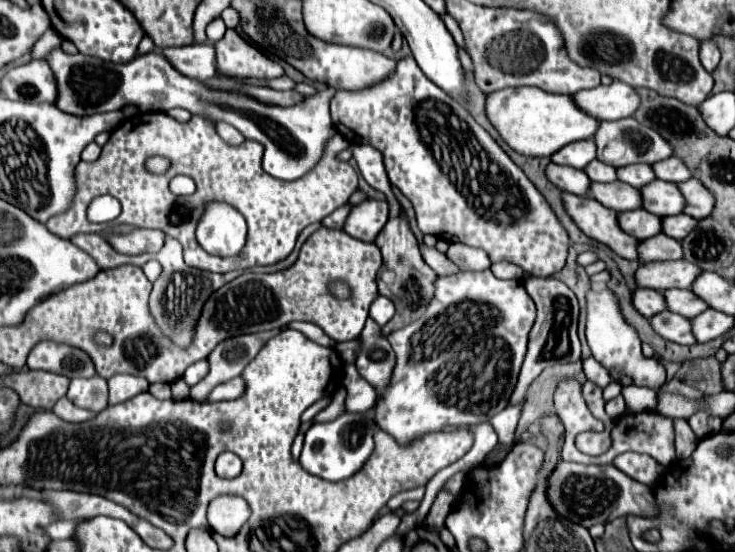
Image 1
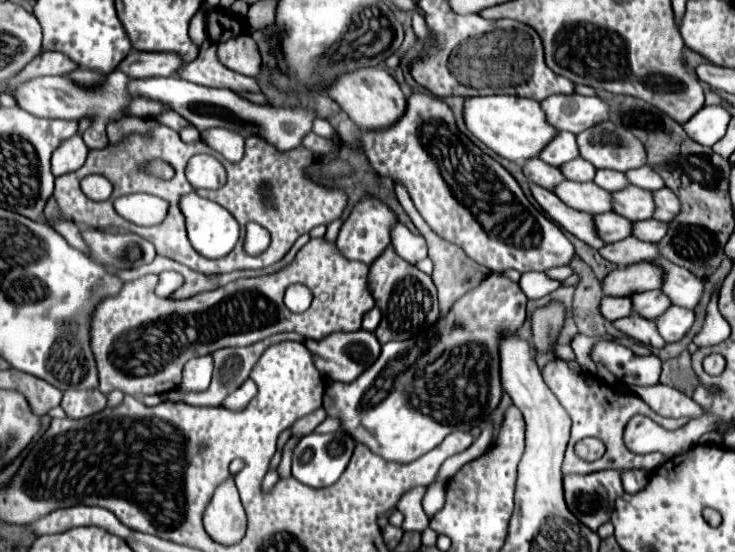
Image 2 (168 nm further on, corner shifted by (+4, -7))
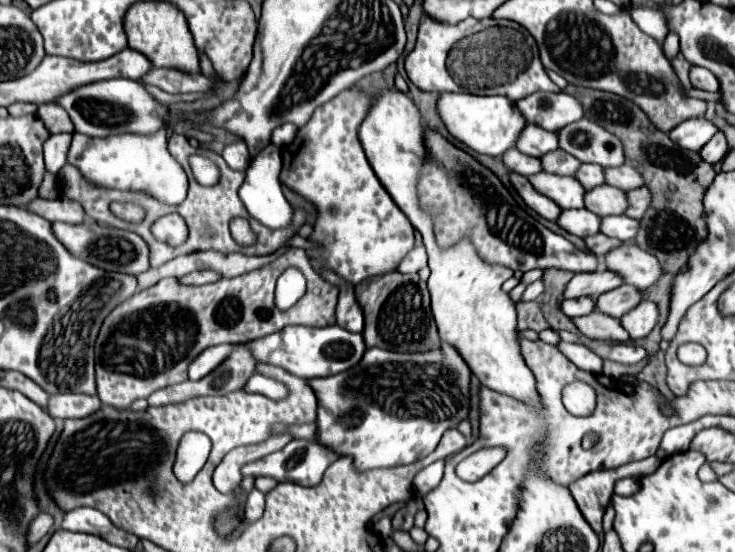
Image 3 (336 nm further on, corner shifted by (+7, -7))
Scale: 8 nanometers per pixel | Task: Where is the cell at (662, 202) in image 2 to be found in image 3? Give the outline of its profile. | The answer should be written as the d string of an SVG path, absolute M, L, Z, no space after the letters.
M640 186L640 188L628 190L626 196L628 196L628 212L626 212L626 216L636 218L636 220L642 218L642 214L650 206L650 190L644 188L644 186Z

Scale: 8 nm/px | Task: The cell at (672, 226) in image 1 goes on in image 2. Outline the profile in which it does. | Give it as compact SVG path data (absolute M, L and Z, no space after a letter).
M647 220L647 222L635 222L633 224L633 236L637 236L639 240L645 240L645 242L659 244L659 240L665 234L667 234L667 222Z

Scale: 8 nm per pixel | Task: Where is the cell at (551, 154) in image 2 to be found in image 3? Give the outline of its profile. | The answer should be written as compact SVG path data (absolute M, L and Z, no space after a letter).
M526 124L516 148L528 156L540 158L542 154L558 148L558 136L556 132L544 132L544 128L536 128L536 124Z

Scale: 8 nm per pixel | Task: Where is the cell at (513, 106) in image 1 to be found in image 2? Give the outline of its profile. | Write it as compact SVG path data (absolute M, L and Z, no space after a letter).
M475 96L465 100L465 124L487 148L511 162L537 158L541 150L557 136L557 128L547 124L547 116L539 102L519 96Z

